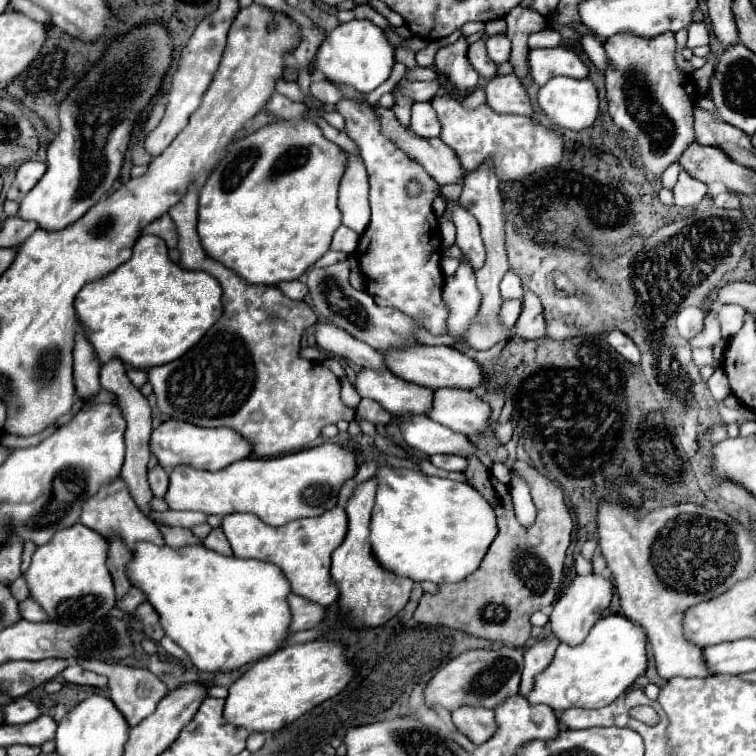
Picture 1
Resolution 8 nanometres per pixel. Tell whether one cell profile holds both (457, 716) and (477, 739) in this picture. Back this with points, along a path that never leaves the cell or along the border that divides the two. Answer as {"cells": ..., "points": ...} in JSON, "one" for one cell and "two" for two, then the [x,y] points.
{"cells":"one","points":[[466,728]]}

